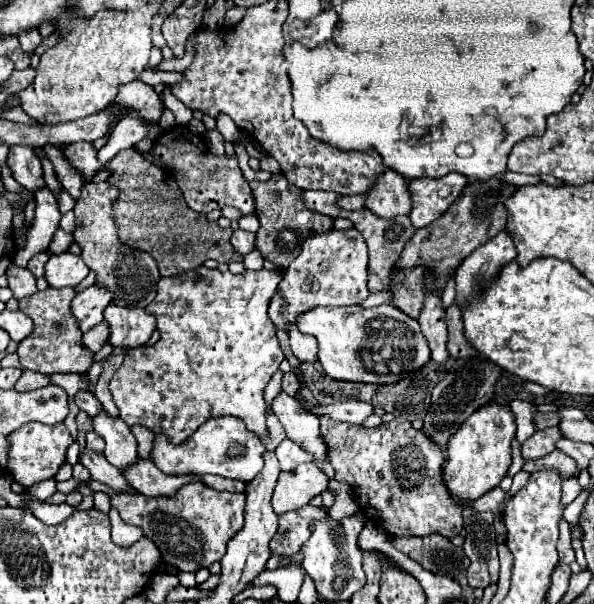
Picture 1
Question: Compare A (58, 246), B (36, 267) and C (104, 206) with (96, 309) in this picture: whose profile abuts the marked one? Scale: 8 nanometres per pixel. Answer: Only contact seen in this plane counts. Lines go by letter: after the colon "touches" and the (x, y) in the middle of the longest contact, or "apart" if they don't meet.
A: apart
B: apart
C: touches (108, 288)

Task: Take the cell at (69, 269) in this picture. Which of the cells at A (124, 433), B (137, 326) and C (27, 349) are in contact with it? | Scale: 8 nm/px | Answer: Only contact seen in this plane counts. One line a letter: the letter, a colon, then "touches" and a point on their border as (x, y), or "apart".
A: apart
B: apart
C: touches (62, 287)

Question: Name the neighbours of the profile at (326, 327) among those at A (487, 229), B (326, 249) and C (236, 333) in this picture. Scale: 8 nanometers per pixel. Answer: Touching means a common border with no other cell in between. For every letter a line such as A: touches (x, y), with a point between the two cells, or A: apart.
A: touches (403, 311)
B: touches (326, 305)
C: apart

